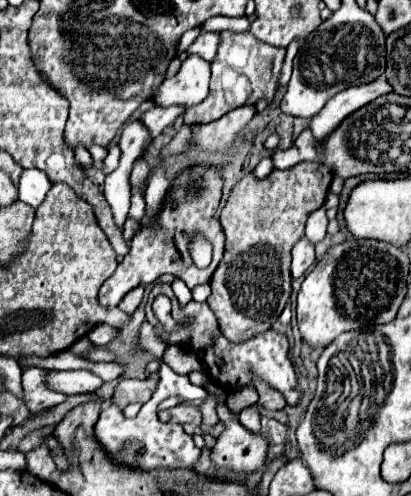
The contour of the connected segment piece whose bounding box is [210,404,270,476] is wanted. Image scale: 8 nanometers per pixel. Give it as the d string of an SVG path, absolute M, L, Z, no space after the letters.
M218 404L218 416L224 424L224 430L210 450L210 460L222 470L232 470L244 476L254 474L266 464L270 448L268 438L244 428L238 416L230 412L226 404Z

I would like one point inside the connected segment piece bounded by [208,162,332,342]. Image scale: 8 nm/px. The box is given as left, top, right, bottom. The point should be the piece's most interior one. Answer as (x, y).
(263, 218)

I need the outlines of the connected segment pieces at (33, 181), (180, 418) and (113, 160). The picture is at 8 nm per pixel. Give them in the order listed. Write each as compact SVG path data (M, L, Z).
M38 168L34 170L24 170L22 178L20 178L20 200L38 208L44 200L44 196L48 194L48 190L52 188L52 182L48 180L46 172L40 172Z
M178 404L174 408L168 408L168 410L162 410L160 414L160 420L162 422L178 422L178 424L186 424L186 422L192 422L196 426L200 426L202 418L200 418L200 410L196 406L190 406L190 404Z
M118 144L110 146L110 152L108 152L106 160L104 160L104 172L106 172L106 174L108 174L108 172L112 172L112 170L118 166L118 162L120 162L120 156L122 156L122 152L120 152L120 146L118 146Z

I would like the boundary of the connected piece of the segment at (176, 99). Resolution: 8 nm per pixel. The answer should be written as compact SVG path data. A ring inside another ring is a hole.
M188 56L180 72L174 78L168 78L160 84L160 88L154 92L154 102L158 106L172 106L172 104L184 104L194 106L208 96L208 84L210 84L210 62L200 60L200 56Z

